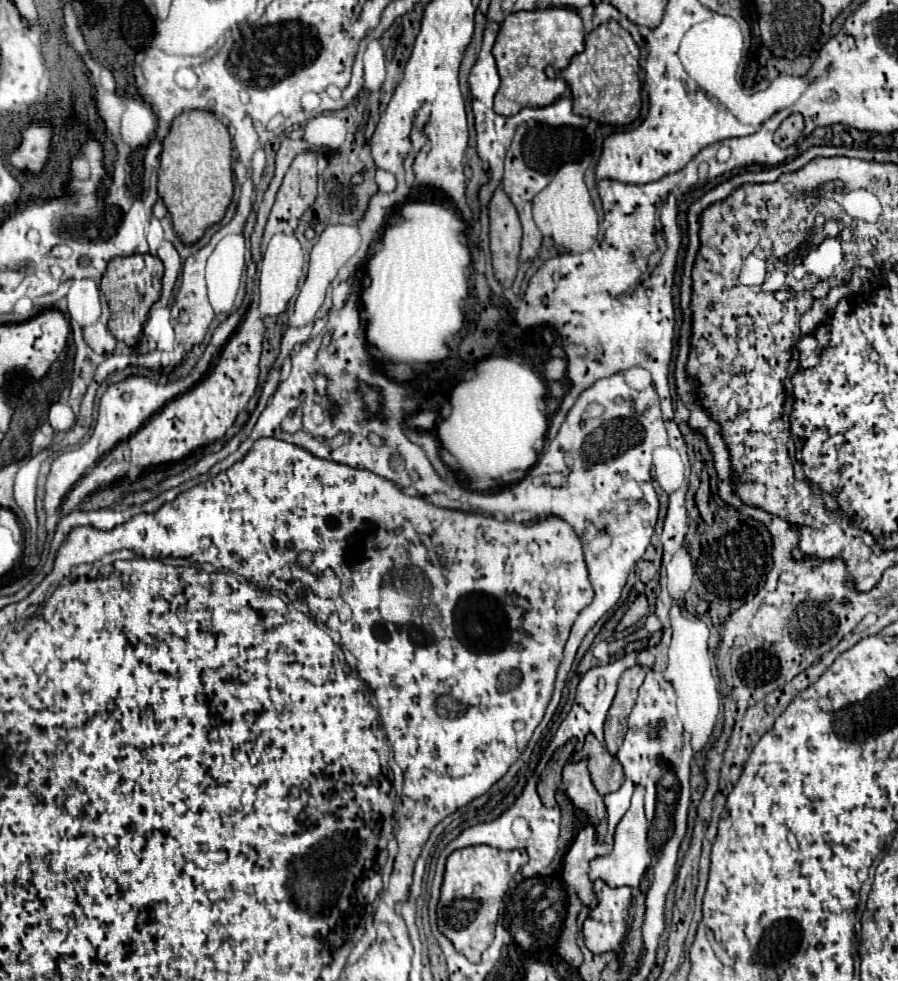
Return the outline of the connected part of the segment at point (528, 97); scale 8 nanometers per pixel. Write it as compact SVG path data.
M552 7L544 11L520 11L504 19L496 37L492 55L496 59L502 85L494 97L494 111L498 115L516 115L524 107L552 105L568 89L558 75L548 77L548 67L562 71L572 55L584 49L584 25L574 9Z

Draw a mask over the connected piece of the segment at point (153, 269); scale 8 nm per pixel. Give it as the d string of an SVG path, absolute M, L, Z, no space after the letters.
M150 254L114 257L108 263L108 269L100 281L100 291L106 297L110 309L108 329L118 341L124 341L126 345L136 345L148 311L161 295L163 272L162 261Z

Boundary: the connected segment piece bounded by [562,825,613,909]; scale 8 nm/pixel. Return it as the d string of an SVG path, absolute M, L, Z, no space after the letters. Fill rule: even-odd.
M587 825L574 837L564 859L564 881L578 893L582 905L590 909L596 907L596 895L592 891L592 881L589 878L589 863L598 856L610 854L612 848L613 846L607 843L596 843L595 828Z

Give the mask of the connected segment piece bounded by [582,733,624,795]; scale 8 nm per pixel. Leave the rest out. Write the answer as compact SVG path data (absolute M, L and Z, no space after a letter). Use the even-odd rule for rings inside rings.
M592 733L586 735L582 755L588 761L592 783L600 795L608 795L622 787L624 769L620 767L618 761L614 765L614 757L606 751L606 747Z

